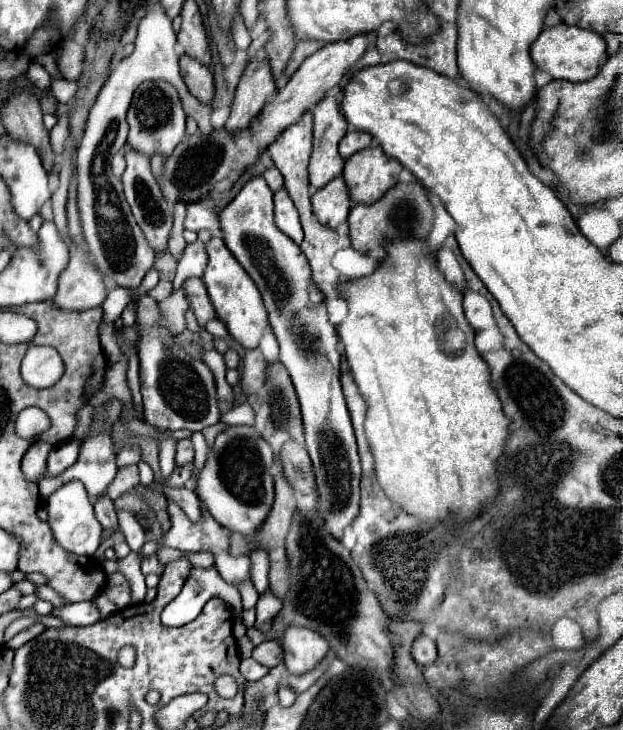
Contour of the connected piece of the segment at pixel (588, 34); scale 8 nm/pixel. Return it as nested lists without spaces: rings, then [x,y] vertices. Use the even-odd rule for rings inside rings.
[[[558,24],[554,28],[544,28],[540,36],[530,46],[530,54],[534,64],[550,74],[554,80],[568,80],[568,82],[586,82],[594,78],[606,60],[606,42],[600,34],[592,30],[584,30],[578,26]]]

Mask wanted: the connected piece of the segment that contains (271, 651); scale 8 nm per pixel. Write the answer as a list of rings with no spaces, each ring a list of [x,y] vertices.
[[[268,640],[268,642],[262,642],[260,646],[254,648],[252,658],[266,668],[274,668],[284,660],[284,654],[282,654],[282,648],[276,640]]]

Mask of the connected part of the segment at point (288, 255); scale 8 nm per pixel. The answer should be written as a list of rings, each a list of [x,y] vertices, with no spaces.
[[[262,176],[252,178],[228,206],[220,214],[220,228],[224,232],[226,248],[236,256],[236,260],[242,264],[242,268],[250,274],[250,278],[256,282],[266,310],[270,318],[270,326],[274,330],[274,336],[280,344],[280,362],[288,370],[302,410],[302,422],[304,422],[304,434],[306,434],[306,450],[312,458],[316,482],[318,482],[318,502],[322,506],[322,516],[326,520],[326,528],[334,538],[342,538],[342,530],[358,516],[358,500],[360,500],[360,456],[356,450],[356,438],[354,428],[350,422],[350,412],[346,408],[346,400],[342,394],[340,384],[340,352],[338,352],[338,332],[336,324],[328,320],[326,314],[326,302],[322,292],[318,290],[316,282],[312,280],[310,264],[306,262],[306,256],[294,244],[286,234],[282,234],[274,224],[274,200],[268,184]]]

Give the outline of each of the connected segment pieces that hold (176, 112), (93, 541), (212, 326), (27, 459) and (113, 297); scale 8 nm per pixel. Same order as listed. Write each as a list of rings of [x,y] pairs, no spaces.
[[[164,80],[142,82],[136,88],[128,110],[128,124],[130,124],[128,144],[132,148],[144,152],[146,156],[152,156],[154,152],[168,156],[176,148],[176,144],[182,142],[182,138],[186,136],[186,114],[174,86],[170,86]]]
[[[66,482],[66,486],[60,486],[54,494],[50,494],[50,498],[48,498],[48,524],[54,532],[56,542],[74,554],[92,556],[100,546],[102,526],[96,520],[90,498],[86,494],[86,488],[80,486],[80,482]]]
[[[212,318],[212,322],[206,324],[206,330],[208,330],[214,338],[226,338],[226,336],[228,336],[228,330],[224,328],[224,324],[222,324],[218,318]]]
[[[36,440],[22,458],[22,472],[30,482],[38,482],[46,470],[46,456],[52,446],[44,440]]]
[[[112,288],[110,292],[108,292],[108,298],[104,300],[104,304],[102,304],[102,310],[104,310],[104,316],[102,316],[102,324],[114,324],[118,318],[120,318],[120,314],[122,314],[122,310],[126,308],[126,304],[132,300],[132,294],[130,294],[130,290],[124,290],[124,288]]]

